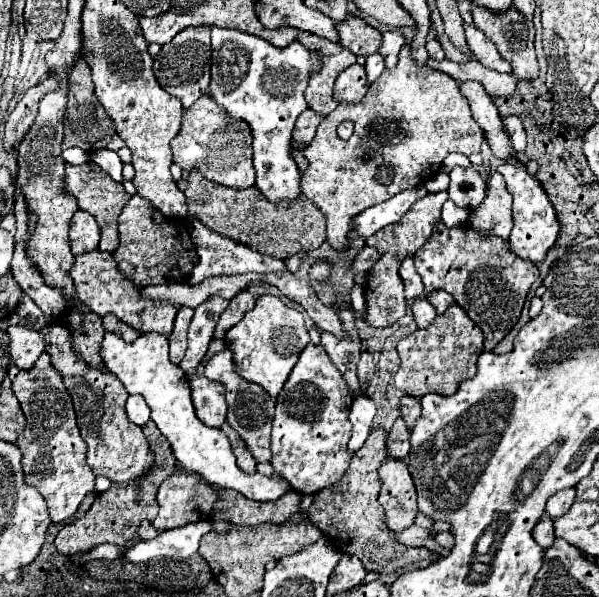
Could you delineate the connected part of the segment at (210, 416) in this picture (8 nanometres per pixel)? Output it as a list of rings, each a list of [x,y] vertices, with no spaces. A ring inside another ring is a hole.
[[[190,374],[188,376],[194,410],[196,416],[212,428],[220,428],[226,422],[226,400],[224,400],[224,386],[220,382],[212,382],[206,376]]]

